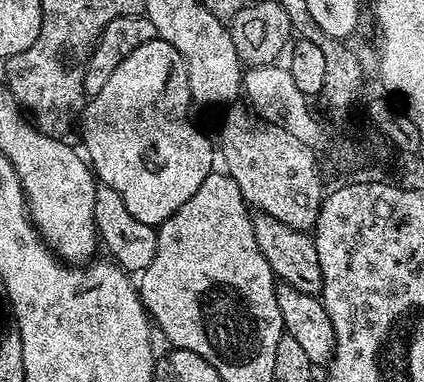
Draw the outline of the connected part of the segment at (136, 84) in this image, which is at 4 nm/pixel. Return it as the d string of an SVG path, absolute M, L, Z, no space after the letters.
M158 38L143 42L139 50L131 50L131 54L115 66L115 74L107 78L103 90L88 97L80 113L79 132L81 128L81 140L85 143L83 152L94 177L101 184L111 186L111 190L123 198L128 212L139 218L139 222L160 226L164 220L171 218L171 214L175 214L175 210L179 210L179 206L183 206L183 202L187 202L187 198L191 198L191 194L195 194L195 190L199 190L199 186L203 186L203 178L214 171L214 141L212 144L189 121L189 108L189 71L185 60L171 42Z

